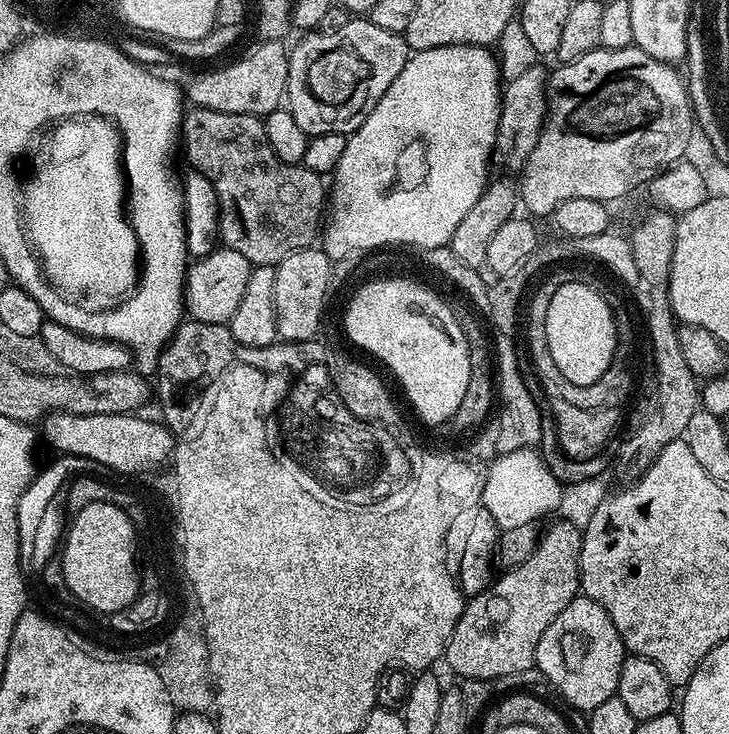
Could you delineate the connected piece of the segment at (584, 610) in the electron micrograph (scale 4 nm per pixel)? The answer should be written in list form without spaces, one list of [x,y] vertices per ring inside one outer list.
[[[580,594],[570,602],[570,606],[566,606],[566,610],[562,610],[562,614],[558,614],[558,618],[554,618],[554,622],[550,622],[550,626],[546,626],[546,634],[542,634],[542,638],[538,642],[535,667],[540,668],[541,674],[560,691],[561,698],[570,707],[577,708],[581,714],[587,714],[593,712],[598,706],[602,706],[602,702],[606,702],[606,698],[616,695],[618,674],[622,670],[625,655],[624,643],[610,614],[606,610],[602,610],[602,606],[598,606],[598,602]]]

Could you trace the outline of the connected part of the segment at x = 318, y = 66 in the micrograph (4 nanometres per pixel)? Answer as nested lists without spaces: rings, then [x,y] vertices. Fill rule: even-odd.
[[[353,18],[338,30],[312,30],[301,36],[288,57],[286,107],[310,138],[358,130],[378,98],[390,90],[390,82],[402,74],[410,55],[401,33],[382,30],[370,18]]]

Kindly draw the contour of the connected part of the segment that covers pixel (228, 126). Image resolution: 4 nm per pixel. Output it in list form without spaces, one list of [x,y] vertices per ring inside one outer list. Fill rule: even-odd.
[[[189,107],[184,113],[182,121],[182,152],[188,155],[188,160],[192,163],[191,167],[197,172],[201,172],[206,178],[210,178],[210,182],[214,186],[214,190],[218,194],[218,206],[220,207],[220,244],[230,250],[238,250],[238,254],[242,254],[242,258],[246,258],[253,266],[257,264],[271,264],[273,266],[281,264],[286,257],[294,254],[303,248],[313,247],[317,243],[318,237],[322,232],[322,217],[326,212],[326,184],[322,181],[321,173],[304,167],[303,163],[287,164],[282,162],[282,158],[278,158],[278,154],[274,154],[274,150],[270,146],[270,142],[266,138],[266,130],[264,129],[263,119],[259,116],[251,116],[250,114],[226,114],[222,110],[210,110],[209,108]]]

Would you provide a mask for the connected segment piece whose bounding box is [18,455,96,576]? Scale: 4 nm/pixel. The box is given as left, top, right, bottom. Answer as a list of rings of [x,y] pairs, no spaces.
[[[61,455],[55,458],[54,462],[46,468],[41,467],[34,475],[30,486],[23,492],[23,498],[18,508],[20,568],[26,576],[41,575],[49,567],[48,562],[55,550],[57,553],[62,538],[63,522],[58,516],[54,516],[48,521],[48,512],[52,502],[59,492],[61,495],[70,479],[77,474],[93,471],[96,466],[92,460],[83,459],[80,456]]]

